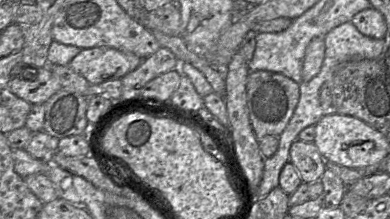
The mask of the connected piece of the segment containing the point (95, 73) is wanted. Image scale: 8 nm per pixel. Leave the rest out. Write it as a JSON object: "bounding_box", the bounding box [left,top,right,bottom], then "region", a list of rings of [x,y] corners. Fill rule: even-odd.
{"bounding_box":[68,47,143,84],"region":[[[110,47],[82,49],[68,64],[69,68],[83,76],[89,84],[122,79],[143,61],[133,53]]]}

